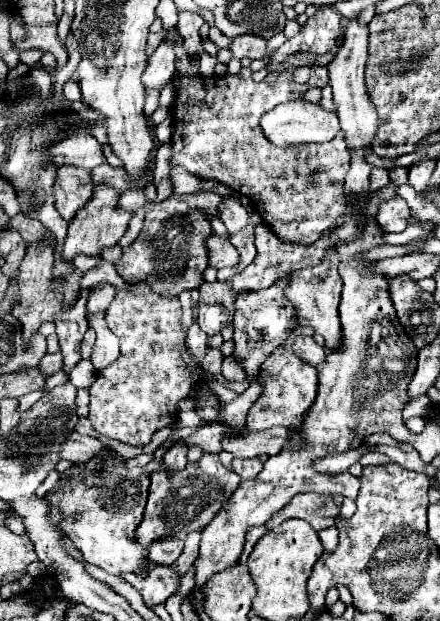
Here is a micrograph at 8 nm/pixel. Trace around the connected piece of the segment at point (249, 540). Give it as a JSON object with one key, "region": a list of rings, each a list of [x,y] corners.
{"region":[[[258,526],[258,528],[250,528],[248,532],[246,532],[246,544],[244,544],[244,552],[242,552],[242,556],[240,556],[240,560],[238,562],[242,562],[242,564],[246,564],[246,560],[248,560],[248,556],[250,556],[250,552],[252,552],[252,548],[256,546],[256,542],[264,536],[268,532],[268,528],[266,526]]]}

